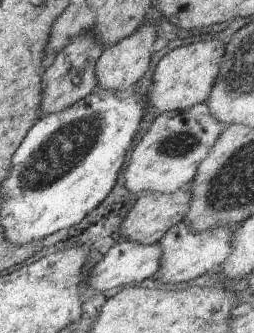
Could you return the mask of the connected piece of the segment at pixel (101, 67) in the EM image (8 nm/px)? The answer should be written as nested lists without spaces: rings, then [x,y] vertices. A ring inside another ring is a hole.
[[[144,21],[130,36],[126,36],[116,44],[107,47],[96,63],[97,86],[116,92],[132,89],[138,80],[148,72],[150,58],[154,54],[154,52],[151,54],[151,48],[156,40],[158,40],[158,26],[154,22]]]

